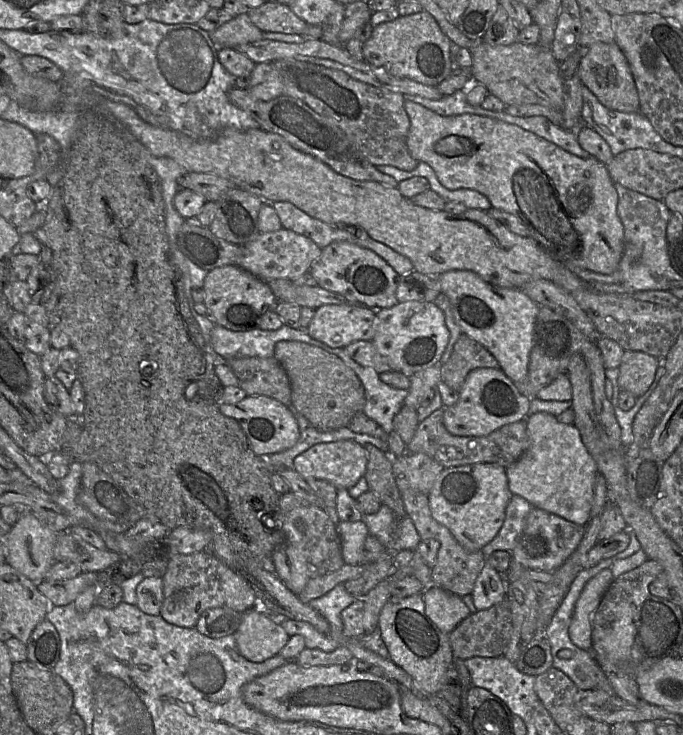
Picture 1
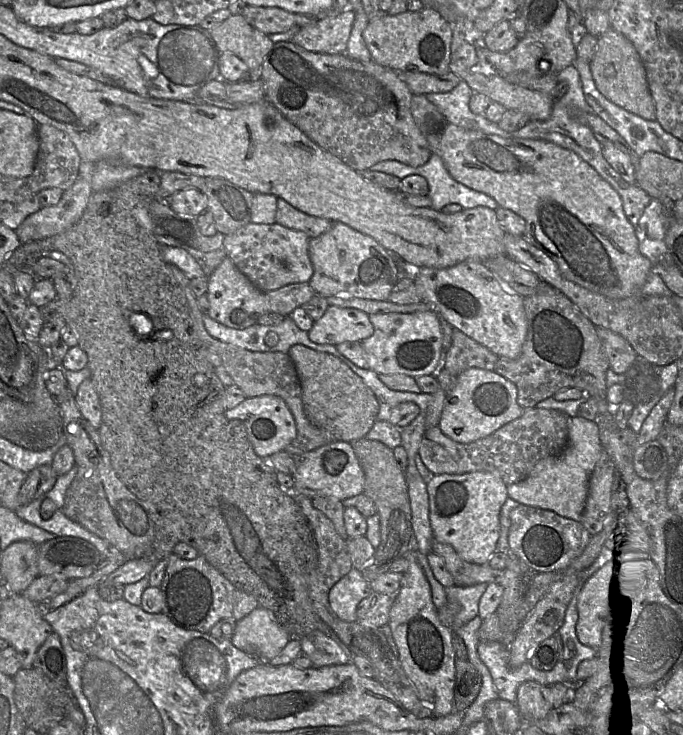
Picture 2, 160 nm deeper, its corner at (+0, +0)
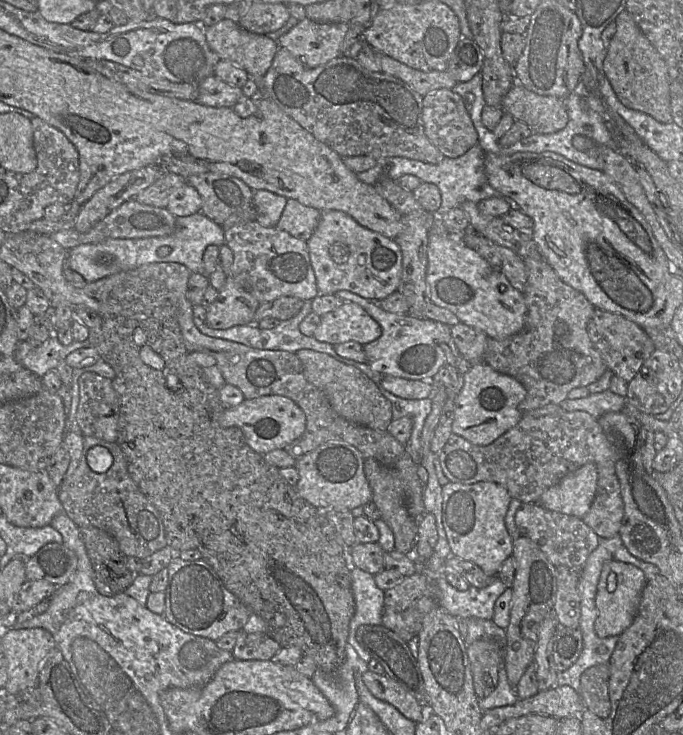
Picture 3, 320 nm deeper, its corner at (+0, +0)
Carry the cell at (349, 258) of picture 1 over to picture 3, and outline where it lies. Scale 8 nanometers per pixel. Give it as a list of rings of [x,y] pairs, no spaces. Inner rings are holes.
[[[321,211],[320,221],[307,240],[307,247],[319,294],[347,290],[370,301],[381,301],[398,290],[402,275],[402,253],[398,244],[391,238],[365,228],[342,211]]]

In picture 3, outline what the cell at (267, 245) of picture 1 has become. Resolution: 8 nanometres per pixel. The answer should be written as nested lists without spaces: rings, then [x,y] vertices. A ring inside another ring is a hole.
[[[255,220],[225,229],[224,236],[225,244],[233,252],[231,276],[260,303],[282,296],[311,301],[319,295],[307,241],[277,227],[264,227]]]

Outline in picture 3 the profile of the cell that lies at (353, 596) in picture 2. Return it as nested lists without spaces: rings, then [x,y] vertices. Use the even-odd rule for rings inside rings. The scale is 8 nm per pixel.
[[[357,567],[351,571],[352,592],[355,601],[355,613],[349,626],[348,644],[350,644],[366,663],[372,658],[356,640],[356,631],[364,624],[381,625],[384,610],[384,590],[375,583],[374,575]]]

